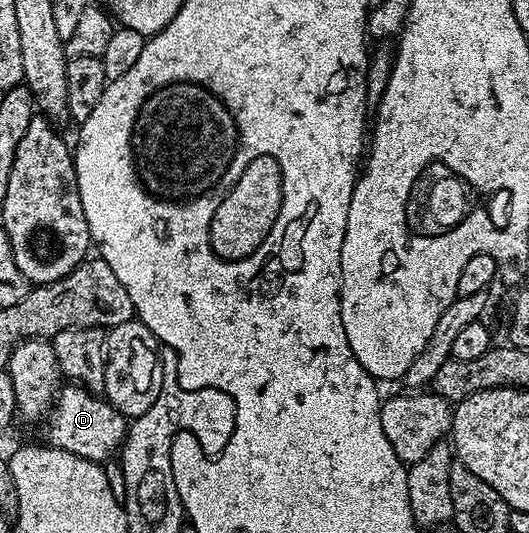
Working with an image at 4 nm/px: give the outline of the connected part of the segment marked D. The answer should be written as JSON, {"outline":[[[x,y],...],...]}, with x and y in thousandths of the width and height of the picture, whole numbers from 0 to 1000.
{"outline":[[[136,717],[115,726],[106,756],[87,782],[89,831],[132,852],[147,852],[164,863],[202,865],[225,850],[242,814],[244,790],[195,741],[168,735],[164,728]]]}

